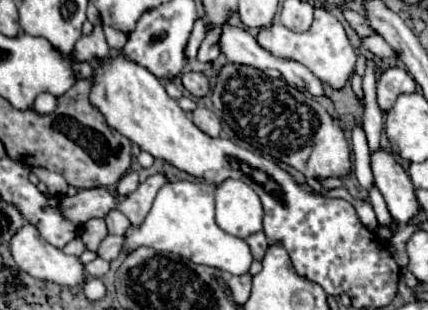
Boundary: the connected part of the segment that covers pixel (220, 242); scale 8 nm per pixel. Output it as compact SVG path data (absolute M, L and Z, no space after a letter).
M205 181L169 182L163 186L155 202L141 224L141 228L129 228L125 232L125 250L135 250L139 246L149 246L161 254L173 254L179 258L189 258L195 264L213 266L229 274L247 274L253 262L251 250L245 240L229 236L215 224L215 188Z

